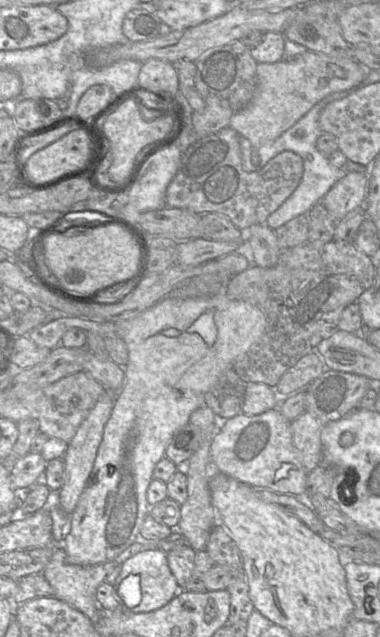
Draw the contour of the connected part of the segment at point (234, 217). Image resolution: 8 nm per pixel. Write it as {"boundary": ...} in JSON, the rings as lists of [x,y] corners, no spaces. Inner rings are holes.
{"boundary":[[[227,126],[212,134],[197,139],[193,144],[191,144],[186,149],[186,151],[182,153],[179,168],[166,190],[166,206],[170,208],[187,209],[195,214],[217,213],[228,218],[238,229],[247,230],[249,227],[255,224],[266,224],[267,218],[274,211],[276,211],[296,189],[299,182],[301,181],[302,175],[303,175],[303,160],[298,154],[292,151],[283,151],[278,155],[276,155],[275,157],[273,157],[265,166],[263,166],[259,170],[253,172],[246,172],[242,167],[242,159],[240,151],[240,135],[237,131]]]}

